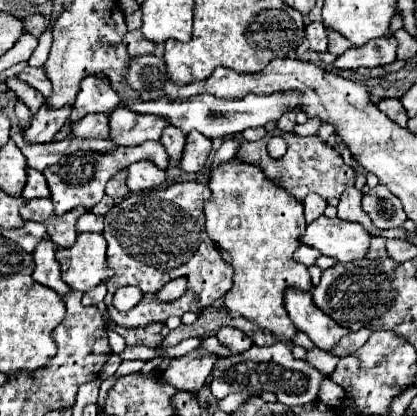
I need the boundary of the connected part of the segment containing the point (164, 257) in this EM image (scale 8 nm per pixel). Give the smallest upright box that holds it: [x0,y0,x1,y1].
[102,182,234,328]

